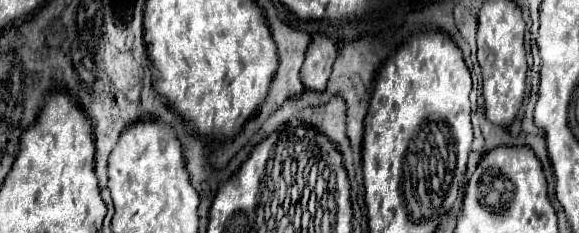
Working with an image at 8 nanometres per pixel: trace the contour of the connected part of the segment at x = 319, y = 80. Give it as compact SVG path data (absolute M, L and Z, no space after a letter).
M316 34L306 50L306 62L302 66L302 84L310 90L324 90L336 56L336 44L326 34Z

